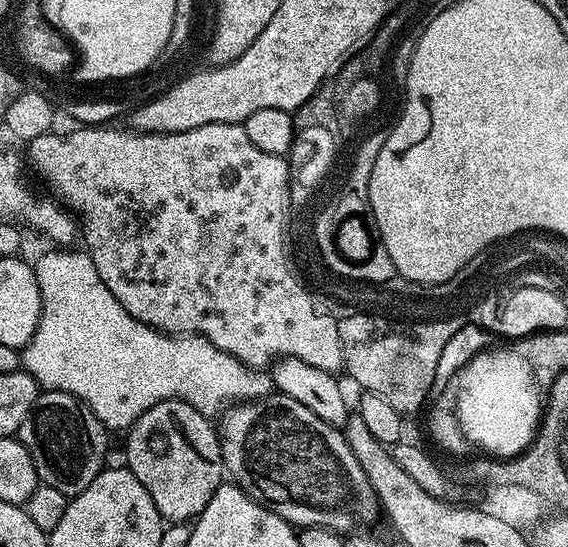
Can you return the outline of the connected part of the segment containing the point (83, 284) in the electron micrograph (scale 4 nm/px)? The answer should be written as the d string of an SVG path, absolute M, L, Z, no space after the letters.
M75 248L50 249L54 250L39 253L32 262L36 284L40 284L42 315L32 340L20 354L21 369L31 374L43 391L63 390L80 399L110 432L129 431L148 408L169 398L192 404L214 420L223 408L275 393L269 373L244 365L202 335L164 334L138 322L108 292L89 254Z

